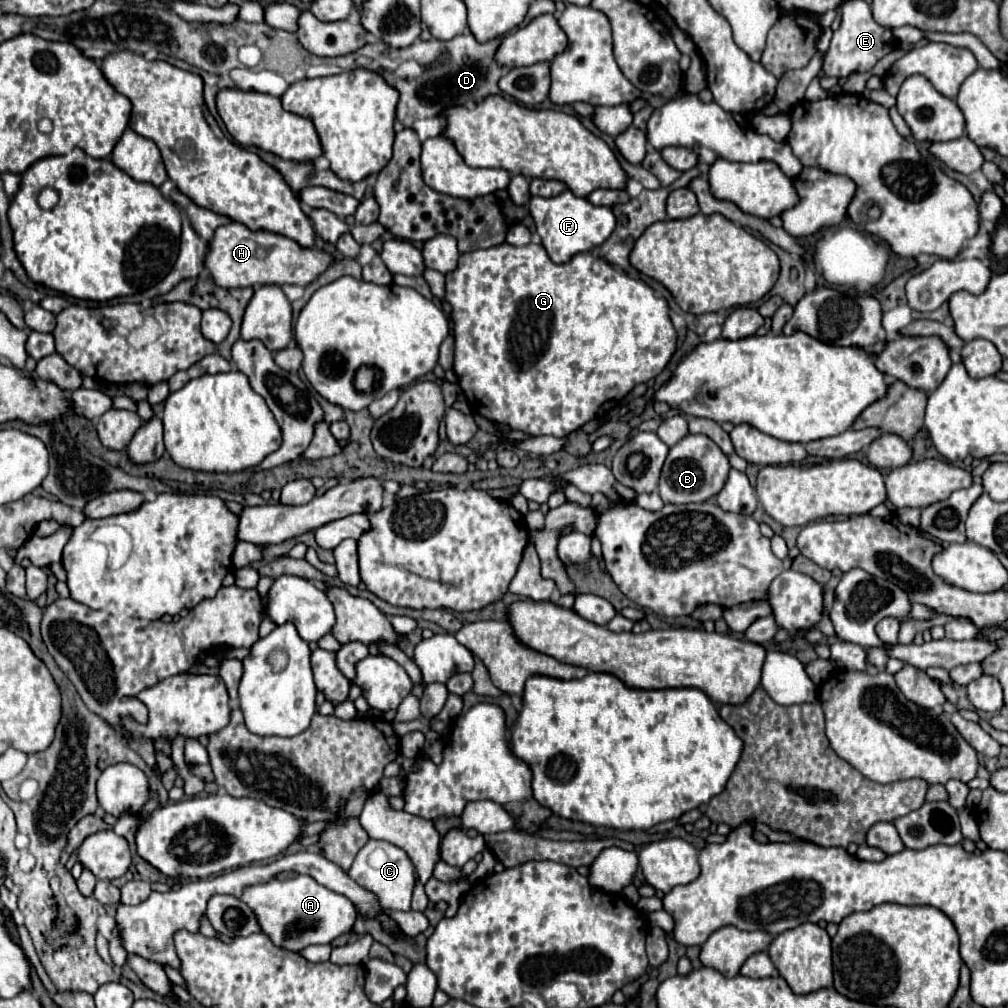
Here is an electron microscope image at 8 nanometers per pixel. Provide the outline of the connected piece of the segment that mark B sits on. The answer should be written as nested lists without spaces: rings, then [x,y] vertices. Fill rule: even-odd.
[[[687,435],[669,449],[657,491],[665,503],[701,503],[719,493],[729,467],[727,455],[707,435]]]

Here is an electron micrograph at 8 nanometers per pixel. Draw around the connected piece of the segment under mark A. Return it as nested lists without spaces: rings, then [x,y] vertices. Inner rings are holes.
[[[297,875],[293,879],[273,879],[269,883],[263,883],[263,885],[249,885],[245,887],[243,891],[243,897],[241,897],[251,909],[253,913],[257,915],[259,919],[259,925],[263,929],[263,933],[269,935],[269,939],[281,947],[281,949],[287,949],[287,951],[299,951],[307,945],[327,945],[331,943],[335,937],[339,935],[345,935],[353,929],[353,923],[355,923],[355,907],[353,903],[343,897],[343,895],[337,895],[335,891],[319,885],[313,877],[309,875]]]

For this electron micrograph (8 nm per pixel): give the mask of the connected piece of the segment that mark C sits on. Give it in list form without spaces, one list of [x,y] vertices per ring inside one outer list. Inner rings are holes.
[[[369,839],[369,843],[357,853],[357,857],[349,869],[349,877],[355,883],[359,883],[361,887],[365,887],[367,891],[373,891],[373,895],[377,895],[381,907],[393,909],[393,911],[411,911],[411,897],[413,897],[413,889],[415,889],[415,869],[407,857],[407,853],[401,851],[399,847],[395,847],[387,841]]]

